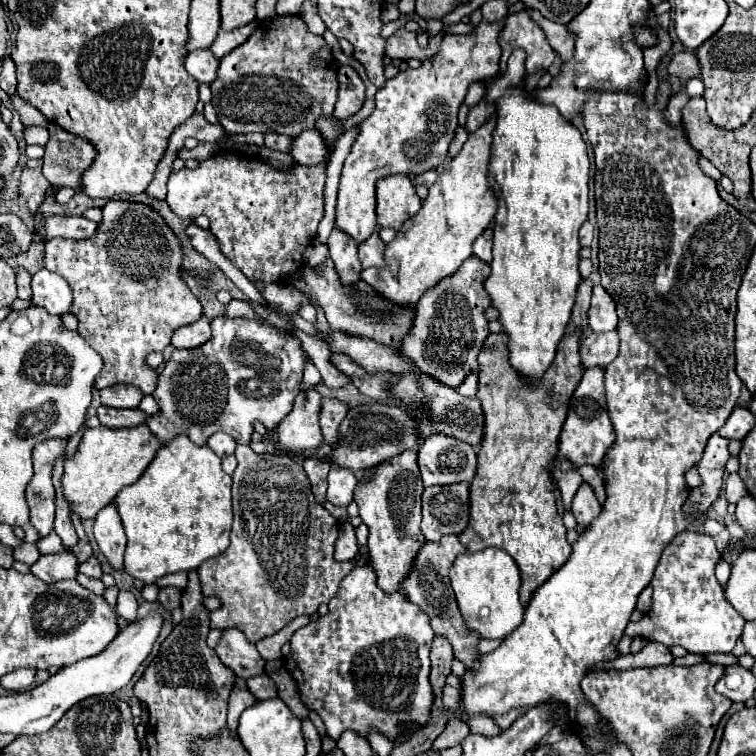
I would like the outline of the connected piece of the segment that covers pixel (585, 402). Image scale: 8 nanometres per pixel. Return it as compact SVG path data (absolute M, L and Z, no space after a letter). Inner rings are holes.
M598 368L586 370L578 388L576 388L576 392L572 394L568 418L566 418L566 422L562 426L562 432L560 432L558 460L568 460L574 466L584 466L584 464L598 466L614 440L616 440L616 434L614 434L612 422L610 422L608 410L606 410L604 370L598 370Z

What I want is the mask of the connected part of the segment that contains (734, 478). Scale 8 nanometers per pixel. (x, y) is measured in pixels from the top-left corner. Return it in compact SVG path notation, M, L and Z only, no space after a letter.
M737 472L731 473L725 481L725 496L728 502L732 502L732 504L728 505L727 511L729 514L734 515L736 502L742 496L746 496L746 486L744 486L744 482L742 482L742 478L740 478Z

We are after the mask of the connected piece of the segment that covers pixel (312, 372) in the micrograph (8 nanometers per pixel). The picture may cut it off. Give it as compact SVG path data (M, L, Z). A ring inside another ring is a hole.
M308 360L306 368L304 368L304 380L302 380L302 386L300 390L310 390L312 386L316 386L320 382L320 374L316 370L316 366L312 364L312 360Z

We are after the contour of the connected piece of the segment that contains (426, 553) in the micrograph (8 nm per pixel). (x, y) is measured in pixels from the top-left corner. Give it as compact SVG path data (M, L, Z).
M450 534L450 536L442 538L440 542L426 542L422 546L420 554L416 556L414 568L408 574L408 578L402 582L402 586L404 586L410 602L420 606L420 610L428 614L432 630L450 642L450 646L454 648L456 660L460 660L470 670L472 664L476 662L476 658L480 656L480 652L478 652L480 638L478 638L478 634L470 634L470 630L466 630L466 624L462 622L462 614L458 610L454 592L450 586L448 570L450 570L454 558L458 556L458 552L466 552L466 546L462 546L462 542L458 540L456 534Z

